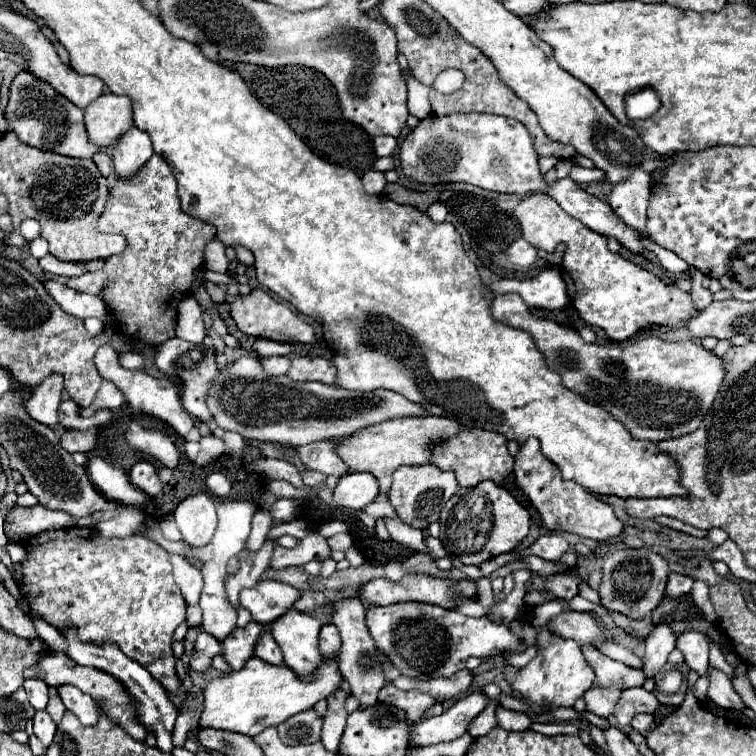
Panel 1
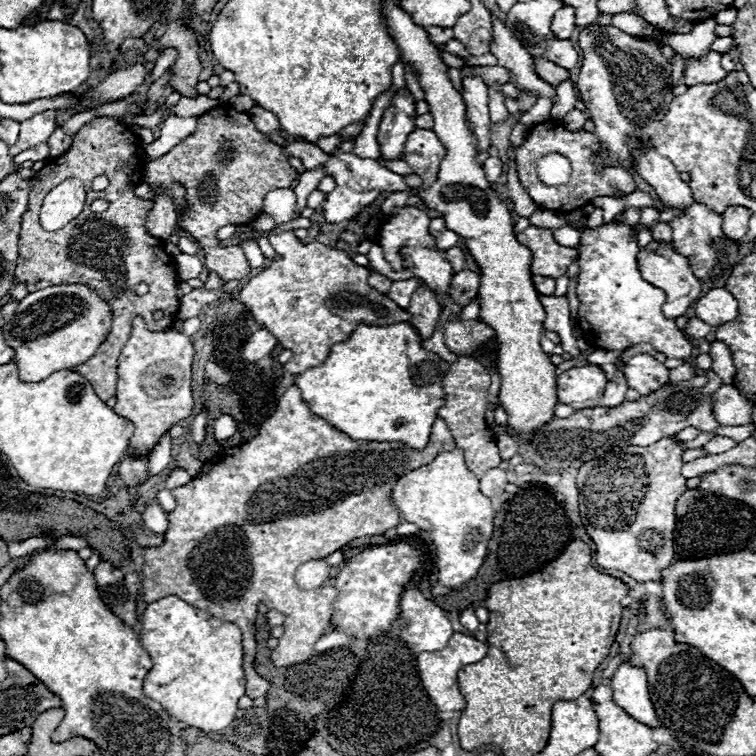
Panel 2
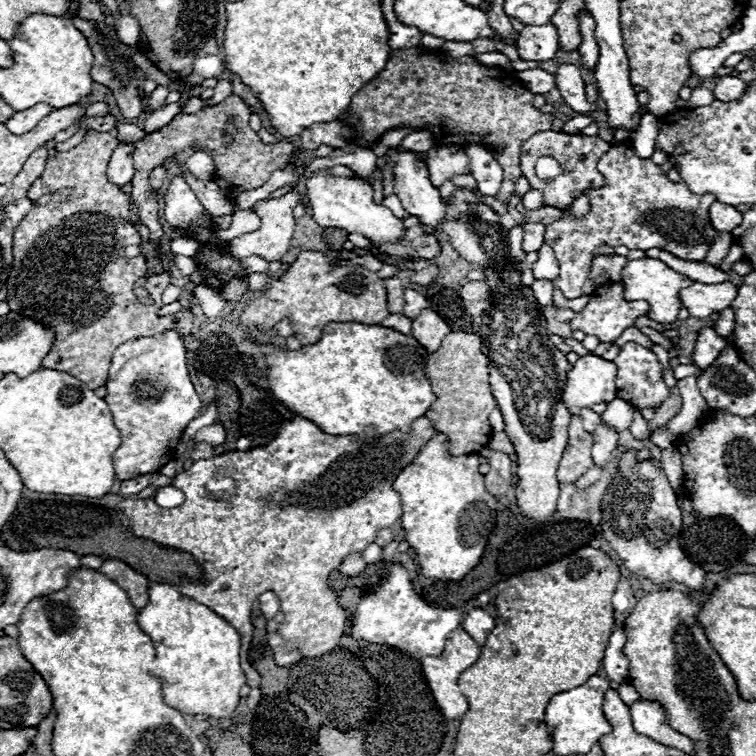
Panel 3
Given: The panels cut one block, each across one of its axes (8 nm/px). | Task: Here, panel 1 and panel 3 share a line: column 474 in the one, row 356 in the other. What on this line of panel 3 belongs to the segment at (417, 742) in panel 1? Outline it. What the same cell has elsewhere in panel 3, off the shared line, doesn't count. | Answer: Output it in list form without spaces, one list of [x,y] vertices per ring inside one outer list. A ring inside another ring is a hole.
[[[700,328],[694,344],[694,352],[692,352],[694,364],[700,370],[708,368],[716,360],[716,356],[724,350],[724,346],[726,346],[726,340],[720,338],[712,328]]]

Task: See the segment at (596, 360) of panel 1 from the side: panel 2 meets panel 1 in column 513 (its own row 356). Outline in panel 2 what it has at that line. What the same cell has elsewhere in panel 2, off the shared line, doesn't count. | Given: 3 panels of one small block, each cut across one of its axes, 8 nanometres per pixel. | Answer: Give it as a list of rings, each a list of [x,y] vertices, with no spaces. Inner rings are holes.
[[[282,232],[276,236],[270,236],[270,244],[280,254],[278,260],[272,262],[270,268],[254,276],[238,294],[238,300],[248,308],[252,318],[272,332],[276,340],[286,348],[292,350],[292,360],[288,362],[290,374],[304,372],[306,368],[318,366],[326,360],[332,344],[342,342],[350,336],[350,332],[358,324],[370,324],[370,326],[388,326],[396,322],[410,322],[410,314],[396,306],[392,300],[388,300],[386,294],[376,292],[374,288],[368,288],[368,268],[358,266],[352,262],[352,258],[344,250],[330,248],[322,242],[302,244],[294,232]]]

